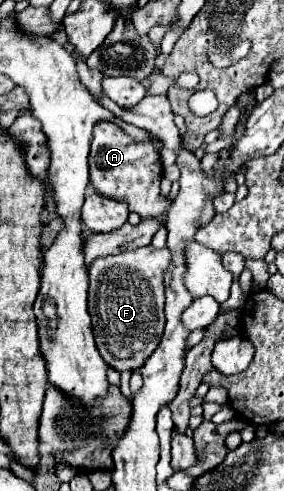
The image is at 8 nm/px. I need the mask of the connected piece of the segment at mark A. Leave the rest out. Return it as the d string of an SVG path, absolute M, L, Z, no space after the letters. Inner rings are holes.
M99 121L93 131L91 155L89 155L89 173L95 191L103 193L109 199L125 201L129 211L137 213L141 219L161 219L169 207L169 201L161 197L159 181L163 175L161 157L151 143L137 141L129 137L119 125L111 121Z

